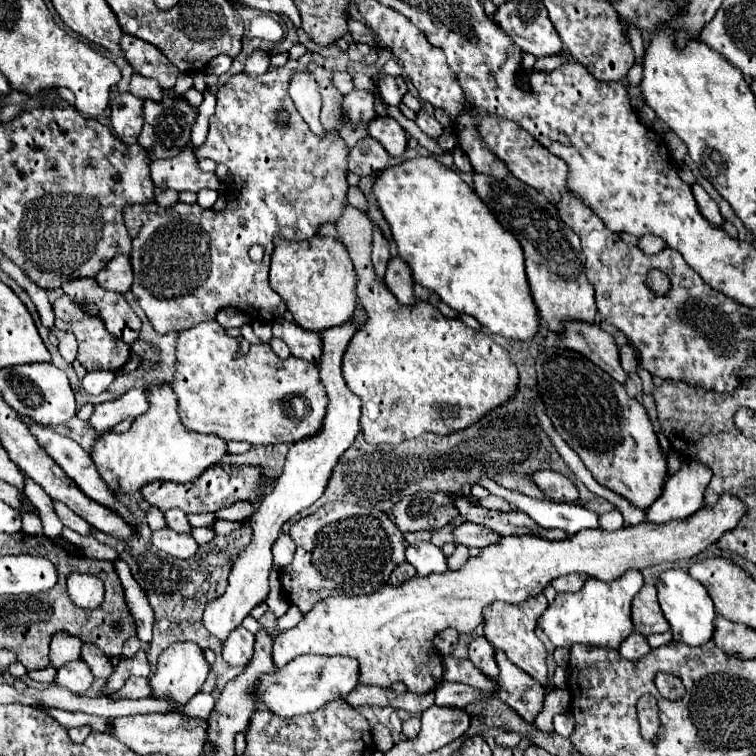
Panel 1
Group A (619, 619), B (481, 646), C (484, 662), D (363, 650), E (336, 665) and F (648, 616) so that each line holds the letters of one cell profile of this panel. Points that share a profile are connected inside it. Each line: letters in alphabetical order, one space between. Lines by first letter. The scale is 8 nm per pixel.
A
B C
D
E
F

